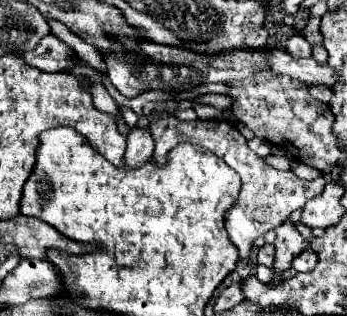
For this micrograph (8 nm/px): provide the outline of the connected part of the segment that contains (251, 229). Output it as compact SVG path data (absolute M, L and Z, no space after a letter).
M161 115L161 119L151 121L149 127L153 141L155 141L155 151L153 151L153 161L155 163L165 163L165 155L177 147L177 143L193 143L201 145L209 151L213 151L217 157L221 157L235 173L241 177L243 185L237 197L237 203L225 213L225 229L239 249L241 259L249 257L249 251L253 247L253 241L267 231L279 227L289 219L289 215L297 209L303 209L305 203L325 189L325 179L317 177L315 181L303 181L299 179L293 171L277 171L271 165L267 165L261 157L257 157L249 147L247 139L237 131L235 125L231 125L225 119L209 119L209 121L179 121L169 115Z

